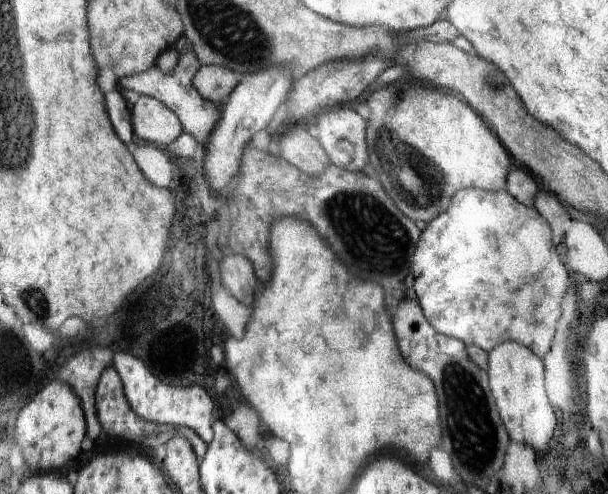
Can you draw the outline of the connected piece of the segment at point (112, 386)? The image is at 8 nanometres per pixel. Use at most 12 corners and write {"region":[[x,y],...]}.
{"region":[[106,367],[96,414],[106,434],[156,449],[184,437],[202,460],[207,444],[192,430],[140,418],[123,382]]}

